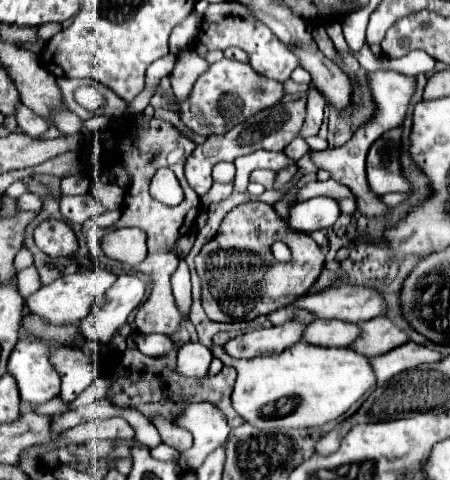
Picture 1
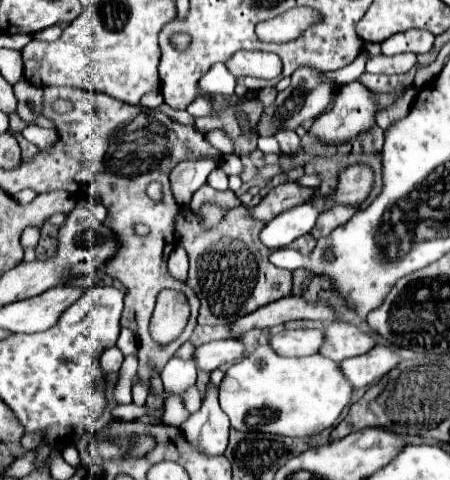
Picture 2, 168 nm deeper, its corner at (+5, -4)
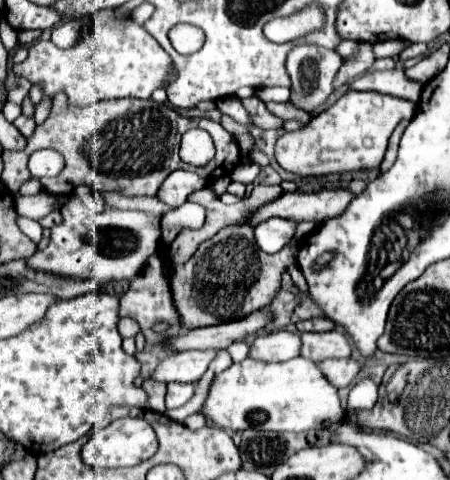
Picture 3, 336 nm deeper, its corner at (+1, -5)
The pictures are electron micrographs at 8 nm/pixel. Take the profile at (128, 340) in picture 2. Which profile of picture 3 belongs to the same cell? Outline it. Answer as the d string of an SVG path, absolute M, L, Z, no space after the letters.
M122 317L120 323L118 323L118 331L120 331L120 335L126 339L126 337L136 337L138 331L140 331L140 327L136 325L136 321L132 321L132 319L128 319L128 317Z

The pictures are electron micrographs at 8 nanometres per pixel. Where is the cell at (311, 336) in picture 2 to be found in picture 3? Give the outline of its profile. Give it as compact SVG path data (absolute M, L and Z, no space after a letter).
M274 331L262 337L256 337L250 347L250 357L260 361L288 361L298 357L302 351L302 337L300 333L292 331Z

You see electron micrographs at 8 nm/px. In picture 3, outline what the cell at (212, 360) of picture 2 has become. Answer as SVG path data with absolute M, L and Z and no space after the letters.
M216 349L174 353L158 365L158 369L154 371L152 377L156 381L164 381L164 383L170 383L170 381L198 383L202 379L202 375L206 373L208 365L214 361L216 353L218 353Z

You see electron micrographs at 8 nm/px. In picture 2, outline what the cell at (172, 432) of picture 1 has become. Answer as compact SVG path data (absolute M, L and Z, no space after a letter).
M134 382L132 385L132 399L137 406L144 407L148 397L149 387L141 382Z

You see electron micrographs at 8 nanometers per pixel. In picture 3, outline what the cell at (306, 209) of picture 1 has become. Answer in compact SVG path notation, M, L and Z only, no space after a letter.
M268 219L256 225L254 229L254 237L258 247L264 253L276 253L280 249L284 249L296 235L296 221L290 219Z

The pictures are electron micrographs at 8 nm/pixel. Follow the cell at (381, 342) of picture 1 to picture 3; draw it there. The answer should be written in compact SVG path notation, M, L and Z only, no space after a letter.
M340 329L328 331L328 333L304 333L302 335L302 355L320 363L326 359L340 359L350 357L350 341L348 335Z

